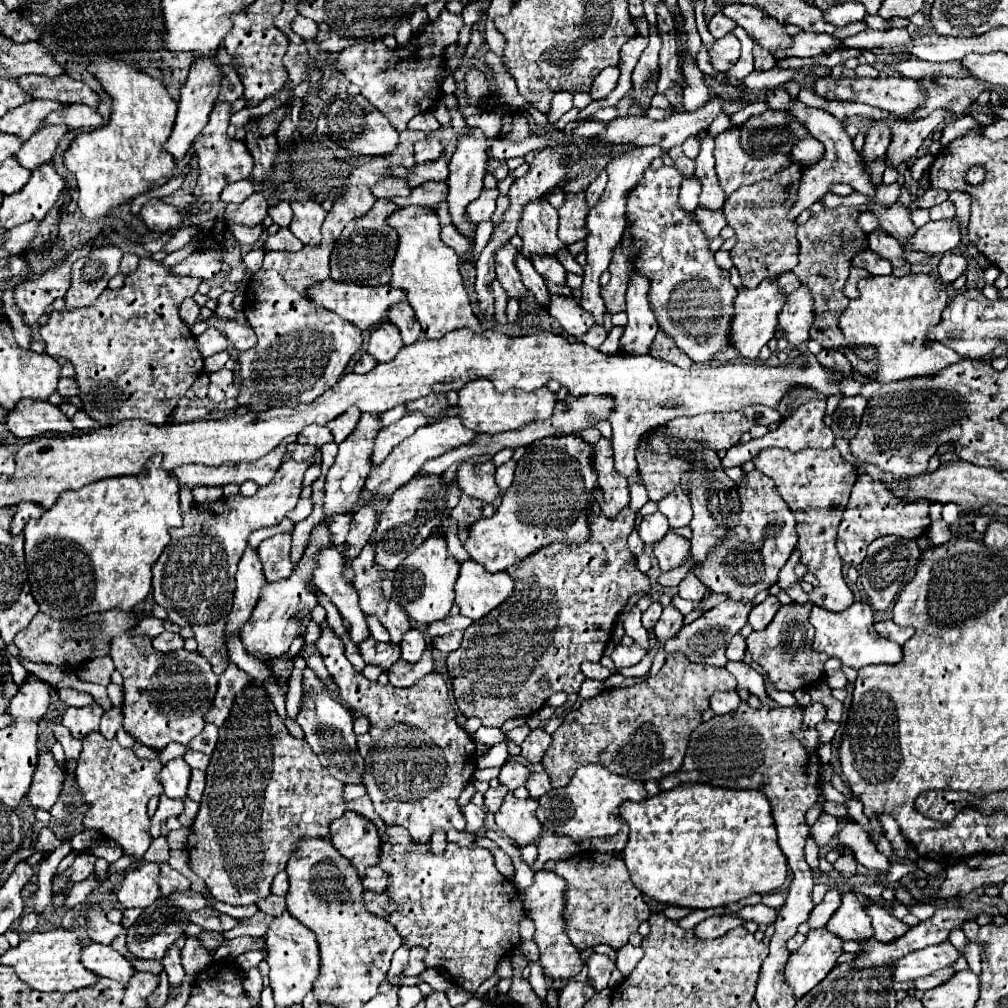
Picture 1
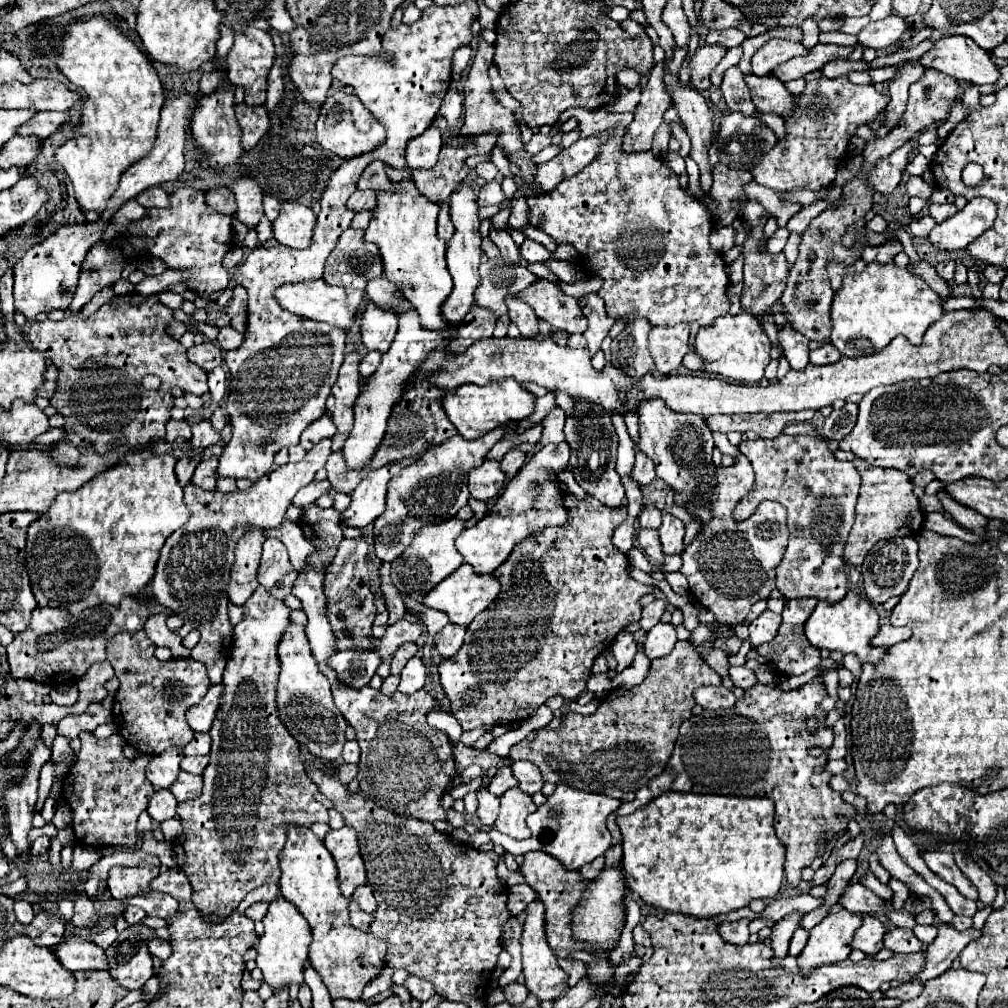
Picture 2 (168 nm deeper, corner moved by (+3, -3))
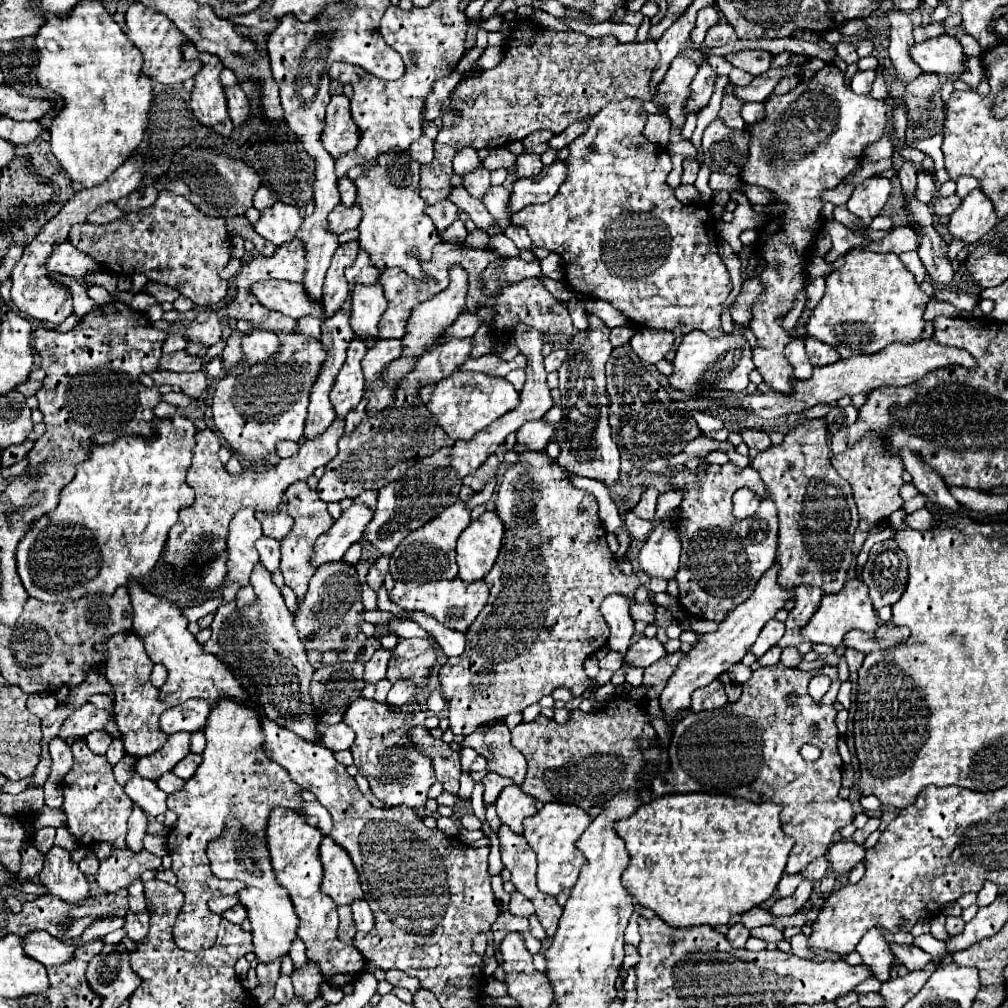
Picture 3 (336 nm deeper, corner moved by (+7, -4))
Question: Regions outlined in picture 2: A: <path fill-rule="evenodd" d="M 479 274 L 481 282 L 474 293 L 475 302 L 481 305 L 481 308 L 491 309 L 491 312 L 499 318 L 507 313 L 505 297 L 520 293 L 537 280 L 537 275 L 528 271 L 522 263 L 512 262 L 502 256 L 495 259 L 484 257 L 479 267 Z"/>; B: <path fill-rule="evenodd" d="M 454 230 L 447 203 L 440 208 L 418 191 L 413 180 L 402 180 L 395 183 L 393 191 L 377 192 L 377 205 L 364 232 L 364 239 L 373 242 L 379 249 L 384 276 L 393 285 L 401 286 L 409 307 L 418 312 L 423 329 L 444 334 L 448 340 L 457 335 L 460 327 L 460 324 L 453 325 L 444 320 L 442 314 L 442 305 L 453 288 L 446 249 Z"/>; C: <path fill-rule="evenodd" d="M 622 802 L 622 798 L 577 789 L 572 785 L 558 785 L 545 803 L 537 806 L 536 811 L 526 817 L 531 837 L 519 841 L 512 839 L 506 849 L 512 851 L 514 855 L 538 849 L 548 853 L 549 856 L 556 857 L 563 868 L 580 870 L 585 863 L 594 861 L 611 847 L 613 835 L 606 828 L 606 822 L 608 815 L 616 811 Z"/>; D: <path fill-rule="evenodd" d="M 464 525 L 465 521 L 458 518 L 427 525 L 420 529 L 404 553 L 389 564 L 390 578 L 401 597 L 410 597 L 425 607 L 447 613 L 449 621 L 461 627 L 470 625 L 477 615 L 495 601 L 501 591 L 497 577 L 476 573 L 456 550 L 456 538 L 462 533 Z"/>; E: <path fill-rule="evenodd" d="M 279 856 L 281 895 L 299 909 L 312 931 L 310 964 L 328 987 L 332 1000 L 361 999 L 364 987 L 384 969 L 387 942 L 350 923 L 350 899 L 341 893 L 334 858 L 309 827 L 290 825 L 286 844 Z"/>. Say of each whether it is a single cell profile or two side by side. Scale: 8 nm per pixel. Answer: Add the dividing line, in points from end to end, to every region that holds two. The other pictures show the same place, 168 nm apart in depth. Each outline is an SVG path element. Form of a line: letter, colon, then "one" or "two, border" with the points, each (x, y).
A: one
B: two, border (441, 208), (436, 218), (436, 234), (446, 242)
C: one
D: two, border (464, 562), (454, 572), (446, 576), (421, 602)
E: one

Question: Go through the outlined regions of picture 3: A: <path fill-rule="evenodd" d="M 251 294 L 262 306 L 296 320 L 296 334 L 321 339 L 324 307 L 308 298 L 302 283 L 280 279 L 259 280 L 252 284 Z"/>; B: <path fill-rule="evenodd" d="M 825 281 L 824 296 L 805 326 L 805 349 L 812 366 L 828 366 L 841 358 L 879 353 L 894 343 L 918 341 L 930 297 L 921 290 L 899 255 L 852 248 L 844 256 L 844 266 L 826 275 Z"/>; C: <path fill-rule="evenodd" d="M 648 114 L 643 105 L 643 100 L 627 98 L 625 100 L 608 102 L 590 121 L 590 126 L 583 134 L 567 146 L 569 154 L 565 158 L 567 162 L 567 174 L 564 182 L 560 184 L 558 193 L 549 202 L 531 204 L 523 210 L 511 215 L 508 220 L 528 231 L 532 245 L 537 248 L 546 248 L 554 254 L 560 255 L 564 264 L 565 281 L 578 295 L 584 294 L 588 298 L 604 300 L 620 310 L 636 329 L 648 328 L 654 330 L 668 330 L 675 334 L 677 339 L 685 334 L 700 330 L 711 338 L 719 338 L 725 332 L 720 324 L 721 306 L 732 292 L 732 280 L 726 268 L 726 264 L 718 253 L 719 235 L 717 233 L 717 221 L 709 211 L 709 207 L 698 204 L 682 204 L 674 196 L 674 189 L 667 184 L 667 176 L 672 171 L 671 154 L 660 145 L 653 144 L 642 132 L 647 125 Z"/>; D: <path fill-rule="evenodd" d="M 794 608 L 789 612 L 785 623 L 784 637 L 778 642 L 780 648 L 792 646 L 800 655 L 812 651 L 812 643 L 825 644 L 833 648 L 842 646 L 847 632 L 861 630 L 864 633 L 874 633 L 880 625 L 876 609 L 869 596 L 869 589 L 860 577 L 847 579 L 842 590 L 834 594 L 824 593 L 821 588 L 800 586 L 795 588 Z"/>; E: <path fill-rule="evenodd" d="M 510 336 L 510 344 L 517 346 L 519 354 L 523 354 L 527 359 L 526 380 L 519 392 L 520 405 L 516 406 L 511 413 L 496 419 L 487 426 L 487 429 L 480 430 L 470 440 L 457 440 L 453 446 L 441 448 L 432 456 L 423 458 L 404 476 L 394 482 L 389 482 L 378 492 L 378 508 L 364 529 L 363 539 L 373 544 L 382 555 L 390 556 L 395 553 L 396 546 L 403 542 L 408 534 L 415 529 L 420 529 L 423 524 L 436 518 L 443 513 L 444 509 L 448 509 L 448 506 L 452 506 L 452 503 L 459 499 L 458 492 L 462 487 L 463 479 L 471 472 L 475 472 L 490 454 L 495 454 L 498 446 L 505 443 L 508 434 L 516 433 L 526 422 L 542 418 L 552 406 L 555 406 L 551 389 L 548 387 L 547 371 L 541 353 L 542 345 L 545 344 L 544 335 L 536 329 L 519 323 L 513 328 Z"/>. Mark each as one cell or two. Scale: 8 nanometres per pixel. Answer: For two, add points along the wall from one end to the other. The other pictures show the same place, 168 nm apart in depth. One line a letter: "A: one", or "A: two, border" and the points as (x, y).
A: two, border (322, 319), (318, 316), (305, 314), (296, 320)
B: two, border (807, 335), (809, 334), (827, 343), (841, 357)
C: one
D: two, border (824, 593), (821, 596), (817, 610), (800, 630), (802, 636), (811, 643)
E: one

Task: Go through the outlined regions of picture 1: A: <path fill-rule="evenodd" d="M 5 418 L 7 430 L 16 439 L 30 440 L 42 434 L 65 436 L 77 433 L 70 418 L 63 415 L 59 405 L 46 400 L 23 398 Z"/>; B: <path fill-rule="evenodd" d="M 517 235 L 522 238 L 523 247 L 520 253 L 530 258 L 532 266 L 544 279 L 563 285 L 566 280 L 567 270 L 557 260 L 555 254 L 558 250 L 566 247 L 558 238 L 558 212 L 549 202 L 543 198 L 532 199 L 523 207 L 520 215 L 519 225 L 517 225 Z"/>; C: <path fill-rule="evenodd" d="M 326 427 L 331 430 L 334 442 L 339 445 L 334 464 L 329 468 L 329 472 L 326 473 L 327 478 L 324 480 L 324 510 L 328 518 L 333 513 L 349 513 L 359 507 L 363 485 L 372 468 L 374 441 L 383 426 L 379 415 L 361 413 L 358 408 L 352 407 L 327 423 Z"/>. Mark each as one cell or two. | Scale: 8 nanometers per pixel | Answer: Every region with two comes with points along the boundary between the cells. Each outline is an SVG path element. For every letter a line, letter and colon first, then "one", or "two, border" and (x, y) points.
A: one
B: two, border (554, 255), (534, 252), (530, 257)
C: two, border (362, 413), (350, 434), (337, 444)

